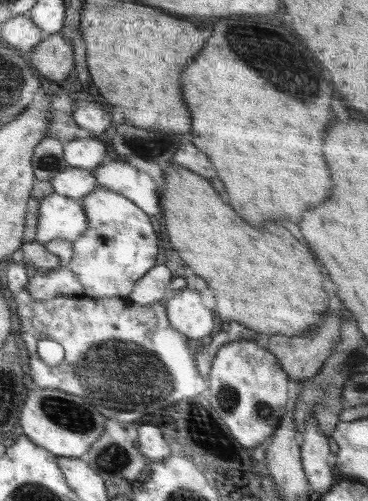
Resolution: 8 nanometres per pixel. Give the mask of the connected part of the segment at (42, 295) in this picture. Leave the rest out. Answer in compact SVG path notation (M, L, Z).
M62 265L47 273L32 272L27 283L27 292L37 301L47 301L56 296L83 296L81 282L71 270Z

